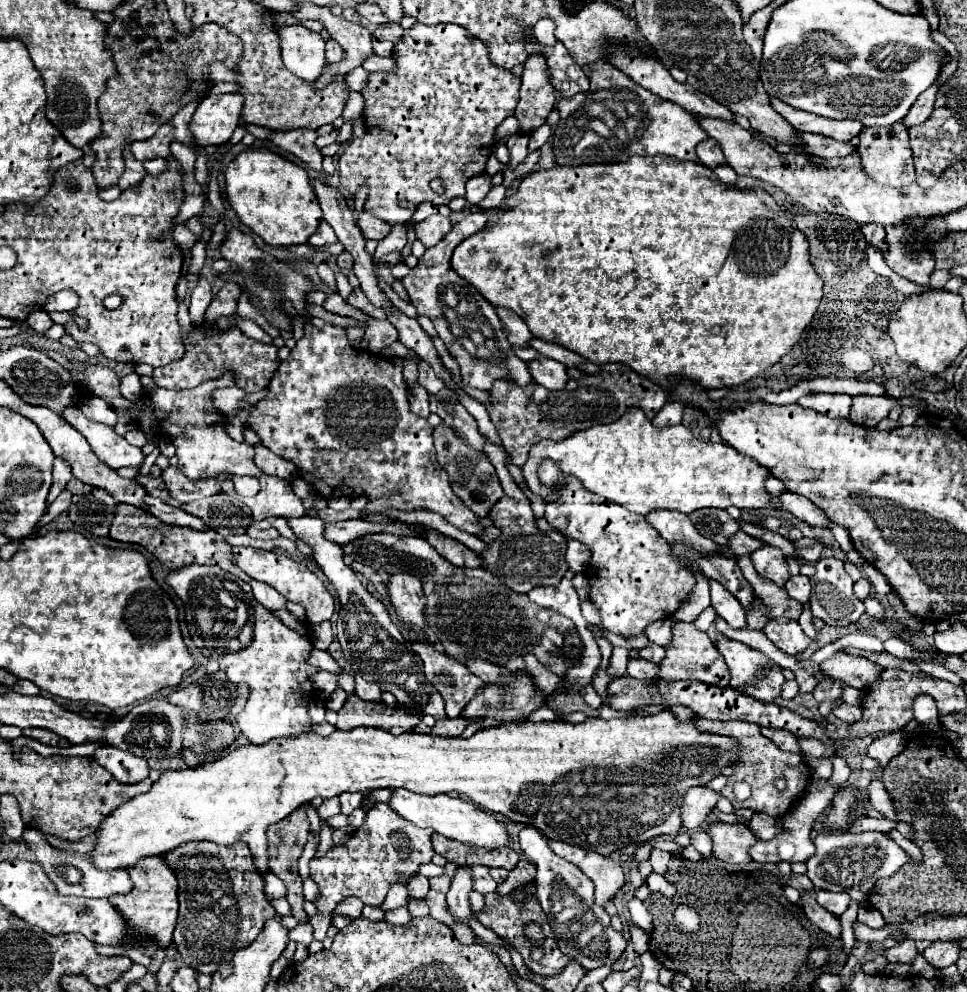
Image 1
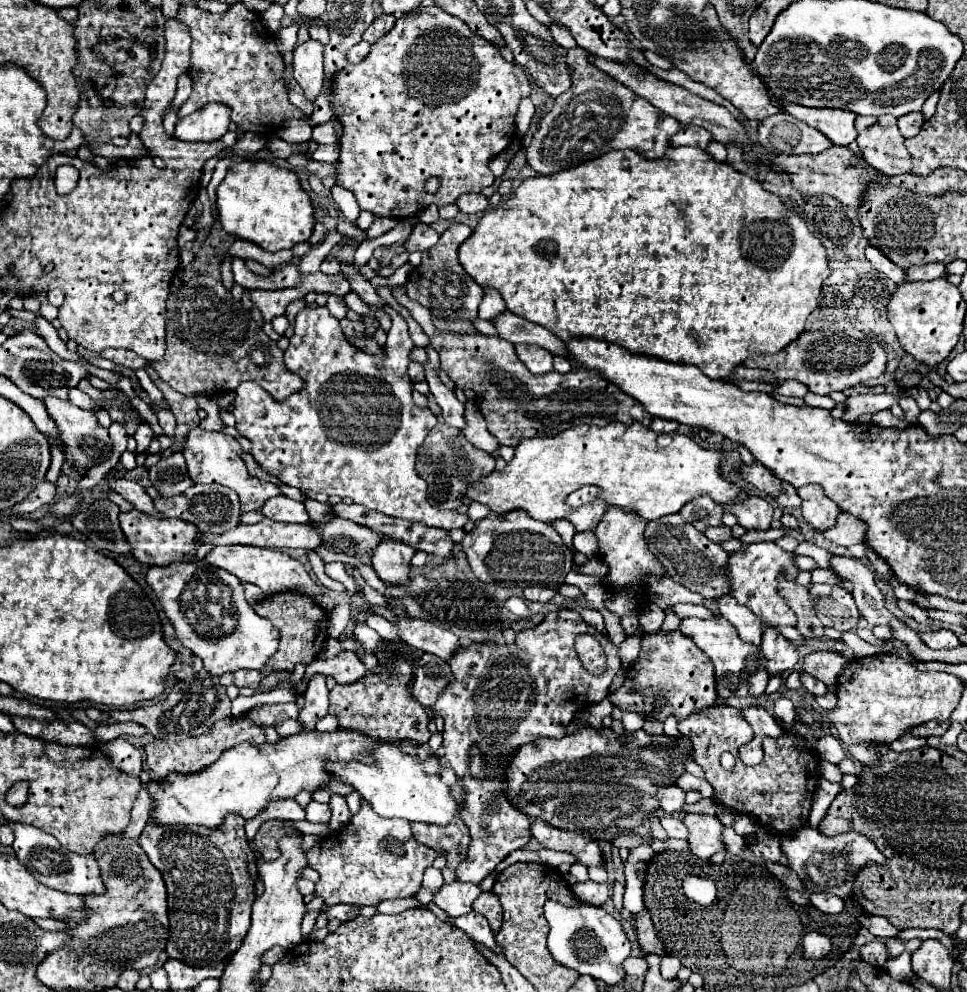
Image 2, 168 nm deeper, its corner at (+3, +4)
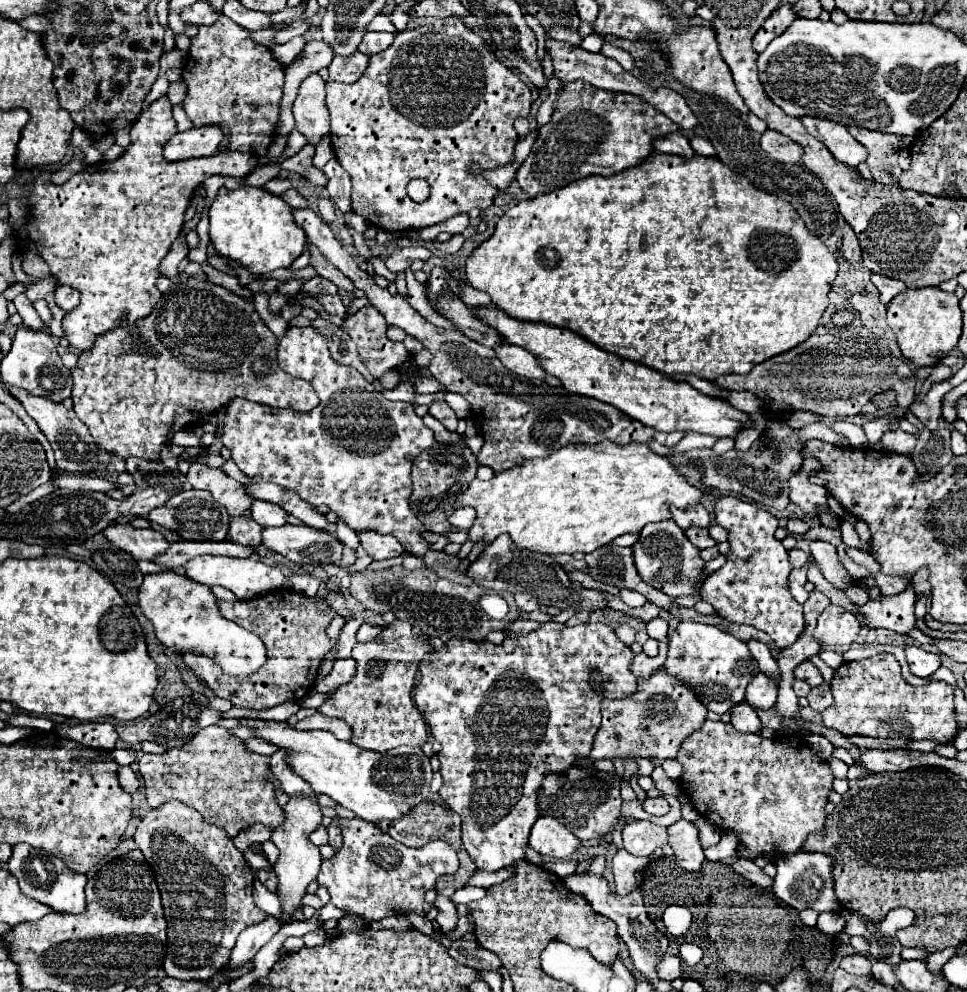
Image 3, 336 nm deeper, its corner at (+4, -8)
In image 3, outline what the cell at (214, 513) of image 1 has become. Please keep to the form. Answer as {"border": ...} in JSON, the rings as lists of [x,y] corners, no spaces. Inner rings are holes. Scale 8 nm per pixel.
{"border":[[[188,490],[176,494],[164,506],[152,510],[148,514],[148,520],[160,524],[162,528],[178,532],[178,536],[184,540],[226,540],[230,528],[230,518],[224,506],[220,506],[220,502],[216,502],[212,494],[204,490]]]}

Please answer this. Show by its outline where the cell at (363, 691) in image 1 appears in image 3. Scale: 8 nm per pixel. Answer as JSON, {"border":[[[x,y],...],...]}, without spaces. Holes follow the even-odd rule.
{"border":[[[354,658],[338,660],[338,662],[334,662],[332,672],[326,678],[318,680],[316,690],[318,692],[334,692],[338,686],[350,682],[354,678],[354,674],[356,674],[356,660]]]}

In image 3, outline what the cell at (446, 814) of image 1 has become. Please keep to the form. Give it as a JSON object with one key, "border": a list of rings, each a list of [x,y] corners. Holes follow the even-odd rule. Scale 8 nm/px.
{"border":[[[244,718],[244,726],[258,728],[258,736],[288,750],[288,764],[292,770],[310,782],[312,790],[328,794],[336,804],[352,810],[358,818],[378,824],[380,820],[398,820],[412,814],[412,810],[430,800],[430,782],[434,778],[428,756],[422,748],[398,746],[384,754],[364,750],[352,742],[338,740],[324,730],[294,730],[286,722],[262,722]]]}

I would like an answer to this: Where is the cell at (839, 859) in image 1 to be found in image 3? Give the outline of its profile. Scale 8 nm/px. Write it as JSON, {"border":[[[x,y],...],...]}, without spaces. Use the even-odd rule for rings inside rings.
{"border":[[[796,852],[796,854],[786,854],[776,860],[778,874],[774,876],[774,894],[786,902],[788,906],[796,910],[812,908],[812,910],[828,910],[828,912],[838,912],[840,904],[834,894],[834,878],[832,878],[832,868],[834,868],[834,858],[822,852]]]}

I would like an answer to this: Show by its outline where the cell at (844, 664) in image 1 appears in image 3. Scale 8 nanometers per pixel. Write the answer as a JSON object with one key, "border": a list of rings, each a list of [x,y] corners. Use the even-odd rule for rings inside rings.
{"border":[[[804,660],[800,666],[796,666],[794,676],[800,678],[800,680],[806,680],[810,686],[820,686],[824,682],[822,672],[810,660]]]}

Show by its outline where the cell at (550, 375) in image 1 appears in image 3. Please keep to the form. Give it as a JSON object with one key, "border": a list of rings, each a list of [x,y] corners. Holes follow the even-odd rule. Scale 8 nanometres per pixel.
{"border":[[[504,344],[504,346],[496,348],[496,356],[500,358],[500,362],[504,362],[504,366],[508,366],[508,370],[512,370],[518,376],[524,376],[530,380],[546,378],[546,372],[540,366],[540,362],[528,350],[520,348],[520,346]]]}

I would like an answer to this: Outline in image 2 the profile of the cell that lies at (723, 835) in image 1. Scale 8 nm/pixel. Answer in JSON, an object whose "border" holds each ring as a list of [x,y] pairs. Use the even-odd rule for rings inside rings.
{"border":[[[687,814],[683,818],[683,824],[689,830],[687,842],[689,850],[701,858],[709,860],[715,852],[723,850],[725,844],[721,842],[721,822],[717,816],[707,816],[707,814]]]}

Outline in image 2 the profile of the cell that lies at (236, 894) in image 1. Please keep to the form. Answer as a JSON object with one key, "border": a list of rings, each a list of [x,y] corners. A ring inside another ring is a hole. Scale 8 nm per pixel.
{"border":[[[229,814],[217,830],[205,826],[157,826],[151,818],[147,820],[147,826],[139,836],[139,846],[161,872],[167,886],[171,928],[165,952],[169,958],[189,966],[217,966],[243,942],[251,924],[251,904],[255,900],[253,882],[257,880],[257,858],[249,848],[243,824],[245,820],[237,814]]]}

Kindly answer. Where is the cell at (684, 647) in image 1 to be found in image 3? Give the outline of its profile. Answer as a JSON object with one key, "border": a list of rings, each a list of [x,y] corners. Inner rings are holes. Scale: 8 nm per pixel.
{"border":[[[664,666],[656,668],[648,680],[638,680],[636,692],[622,700],[602,702],[602,726],[596,732],[590,758],[650,758],[662,764],[666,758],[676,758],[680,742],[698,730],[706,720],[706,706],[694,690],[680,678],[670,676]]]}

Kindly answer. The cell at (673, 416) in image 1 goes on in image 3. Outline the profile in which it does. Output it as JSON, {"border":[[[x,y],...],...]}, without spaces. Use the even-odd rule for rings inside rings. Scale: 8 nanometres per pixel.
{"border":[[[656,432],[654,434],[654,440],[658,440],[660,444],[664,444],[664,446],[674,446],[674,444],[678,444],[680,440],[682,440],[682,436],[684,434],[676,434],[676,432],[670,432],[670,434],[664,434],[664,432]]]}

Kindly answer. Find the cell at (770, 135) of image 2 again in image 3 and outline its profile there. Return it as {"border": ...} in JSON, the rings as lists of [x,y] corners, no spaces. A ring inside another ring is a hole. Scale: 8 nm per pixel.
{"border":[[[766,130],[760,138],[760,146],[764,152],[768,152],[774,160],[778,162],[792,162],[792,164],[800,164],[802,156],[804,156],[804,148],[794,142],[792,138],[774,132],[774,130]]]}

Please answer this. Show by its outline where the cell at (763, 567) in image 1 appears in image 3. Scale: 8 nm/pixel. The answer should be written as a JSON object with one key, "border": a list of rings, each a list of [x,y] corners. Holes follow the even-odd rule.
{"border":[[[726,496],[716,504],[714,516],[716,516],[716,522],[730,532],[730,536],[728,536],[730,552],[728,552],[728,562],[720,570],[712,572],[710,578],[704,580],[700,598],[704,602],[710,602],[722,618],[736,622],[736,624],[750,624],[750,626],[766,632],[776,642],[778,648],[792,646],[804,630],[804,618],[802,618],[802,604],[796,602],[796,598],[790,594],[790,588],[788,588],[788,574],[792,570],[792,564],[788,562],[788,550],[774,536],[774,532],[778,528],[778,518],[774,514],[758,508],[750,500],[740,500],[740,498],[732,498],[732,496]]]}

